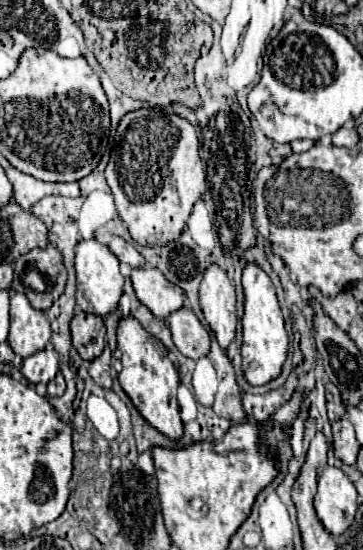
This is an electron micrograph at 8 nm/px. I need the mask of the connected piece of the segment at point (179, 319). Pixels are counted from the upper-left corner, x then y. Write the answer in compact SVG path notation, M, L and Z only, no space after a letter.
M180 309L172 313L168 319L174 345L178 351L190 359L206 357L210 351L210 333L198 321L198 317L190 309Z

